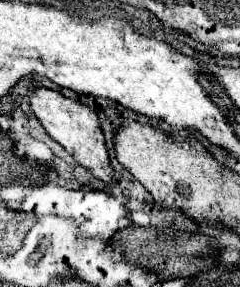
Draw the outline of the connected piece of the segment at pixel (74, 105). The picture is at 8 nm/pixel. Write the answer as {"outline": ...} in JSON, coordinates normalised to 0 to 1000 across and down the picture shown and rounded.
{"outline":[[[154,300],[129,321],[129,390],[154,404],[154,418],[188,446],[188,460],[221,488],[238,488],[288,537],[304,537],[338,578],[354,578],[396,620],[429,627],[438,641],[471,641],[471,585],[454,564],[438,481],[429,481],[396,383],[338,362],[329,348],[296,348],[296,341],[263,334],[246,314]]]}

